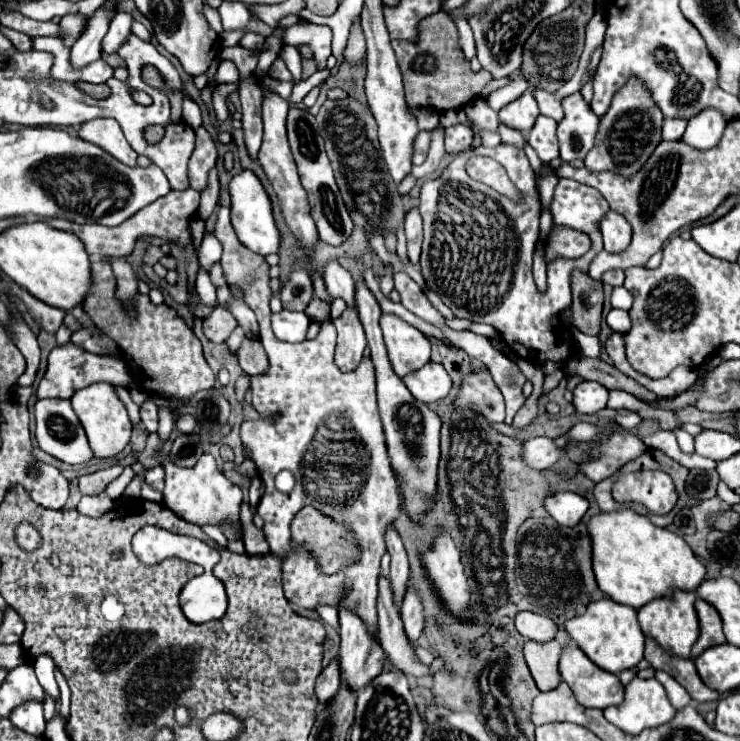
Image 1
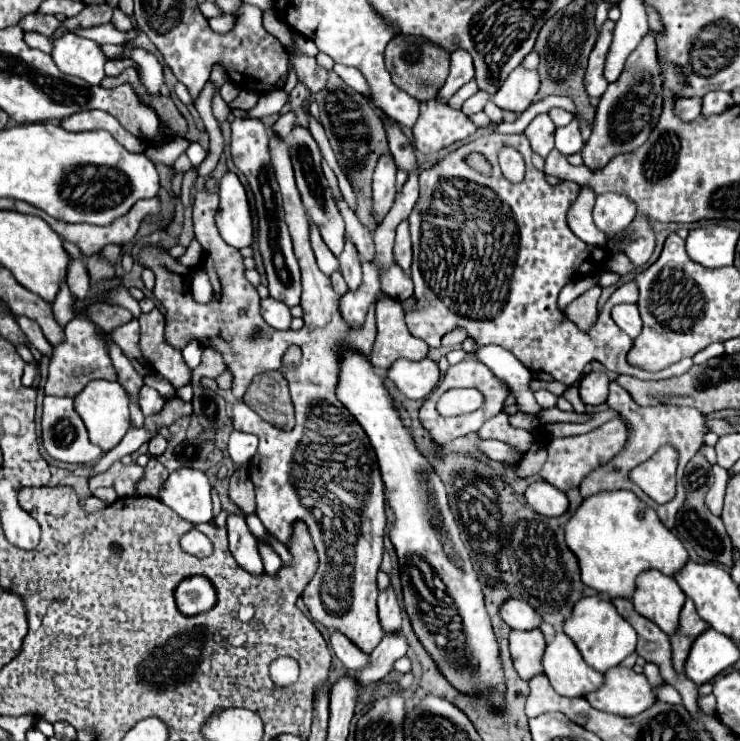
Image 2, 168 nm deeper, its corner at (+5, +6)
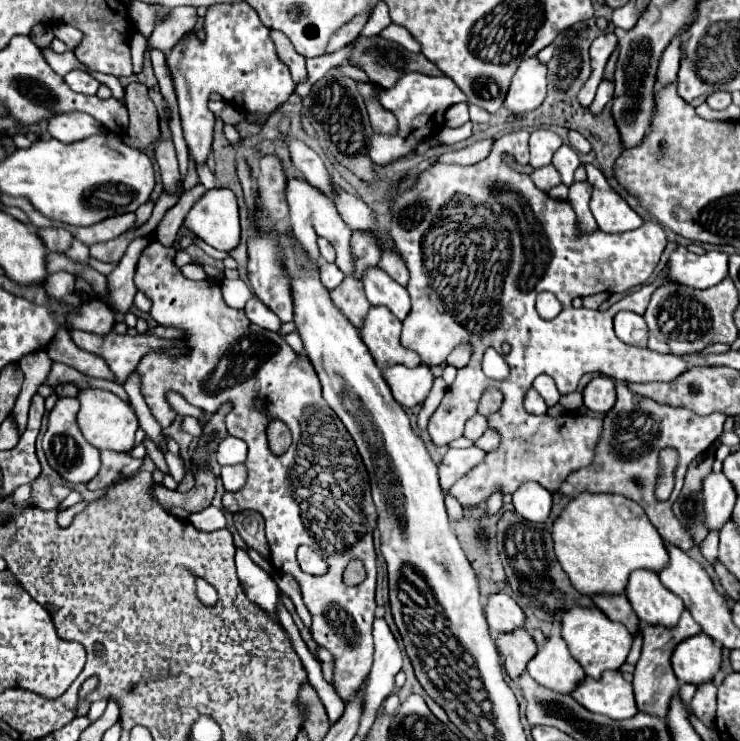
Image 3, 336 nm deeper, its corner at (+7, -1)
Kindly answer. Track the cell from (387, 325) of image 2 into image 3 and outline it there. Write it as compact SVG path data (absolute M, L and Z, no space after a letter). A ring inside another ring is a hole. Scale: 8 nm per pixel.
M373 306L369 310L361 328L361 338L381 370L395 364L403 364L407 368L421 364L421 356L417 352L401 346L399 334L401 322L393 316L393 312L389 312L389 308Z

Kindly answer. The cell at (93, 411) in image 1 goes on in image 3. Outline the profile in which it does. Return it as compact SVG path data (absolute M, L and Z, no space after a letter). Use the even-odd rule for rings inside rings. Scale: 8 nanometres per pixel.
M85 388L79 390L77 394L81 408L79 408L79 428L85 436L85 440L95 446L97 450L115 450L115 452L127 452L133 448L133 438L135 432L139 428L137 416L133 414L133 410L113 392L109 390L97 390L97 388Z

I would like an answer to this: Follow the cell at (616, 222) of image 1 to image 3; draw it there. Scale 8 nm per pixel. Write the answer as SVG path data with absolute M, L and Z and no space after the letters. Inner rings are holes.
M585 164L587 180L593 186L591 212L601 232L627 232L639 228L643 218L609 186L601 170L593 164Z

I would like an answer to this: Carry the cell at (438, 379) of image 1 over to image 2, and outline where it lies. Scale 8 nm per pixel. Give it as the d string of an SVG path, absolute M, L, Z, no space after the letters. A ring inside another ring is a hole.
M399 359L387 371L389 381L409 399L425 399L439 383L439 367L431 359L407 361Z

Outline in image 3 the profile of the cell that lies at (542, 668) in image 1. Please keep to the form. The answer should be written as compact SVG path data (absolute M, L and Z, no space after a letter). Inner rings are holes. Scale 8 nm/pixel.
M519 628L513 634L499 634L497 648L505 660L505 672L511 680L517 680L527 670L529 660L537 652L535 640L523 628Z

